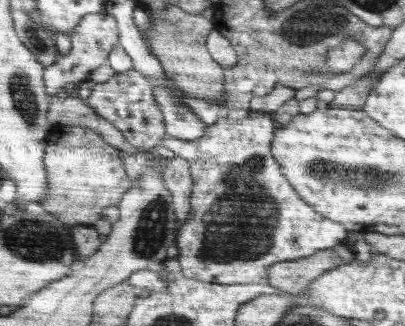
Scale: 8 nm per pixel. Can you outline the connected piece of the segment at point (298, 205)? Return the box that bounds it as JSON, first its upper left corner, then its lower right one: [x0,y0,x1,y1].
[160,111,348,285]

